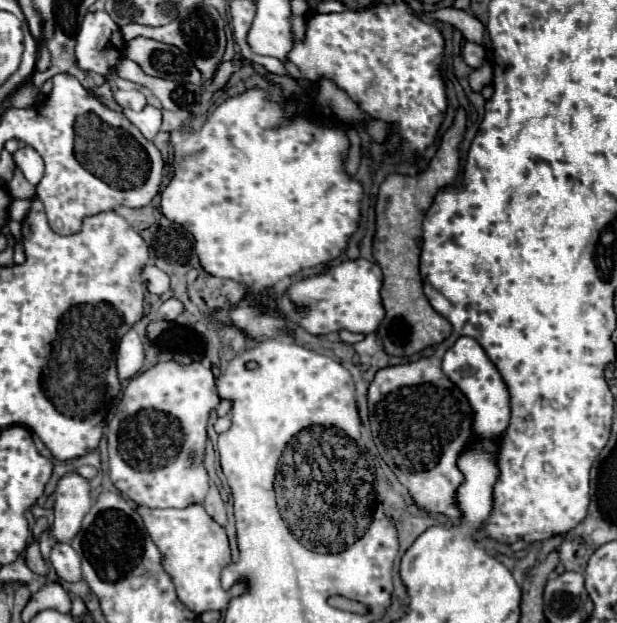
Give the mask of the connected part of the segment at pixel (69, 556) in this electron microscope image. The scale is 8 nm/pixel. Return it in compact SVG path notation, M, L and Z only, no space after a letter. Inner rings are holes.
M54 544L52 554L50 554L50 562L52 562L60 580L64 580L64 582L82 580L80 558L70 544Z

